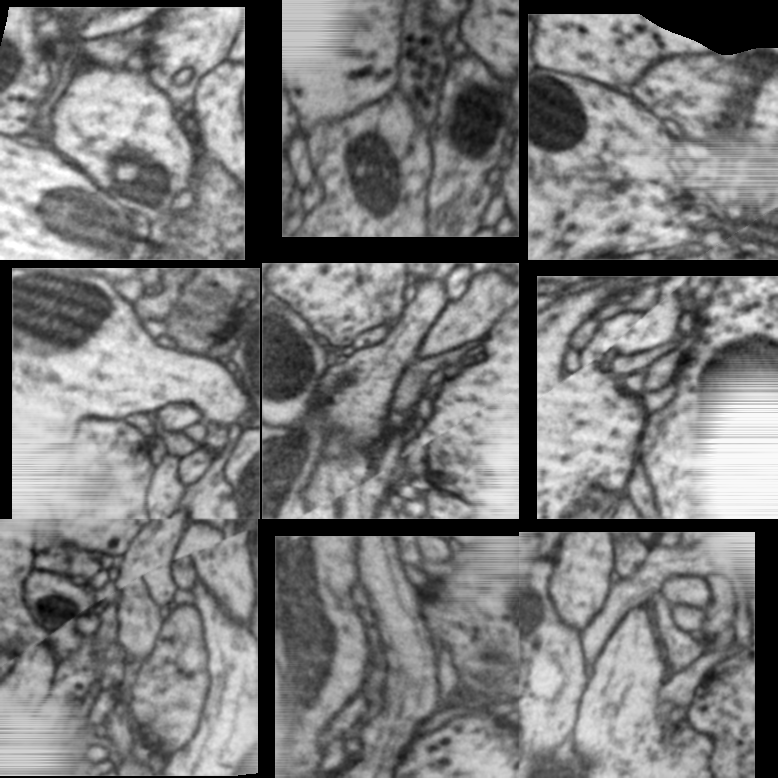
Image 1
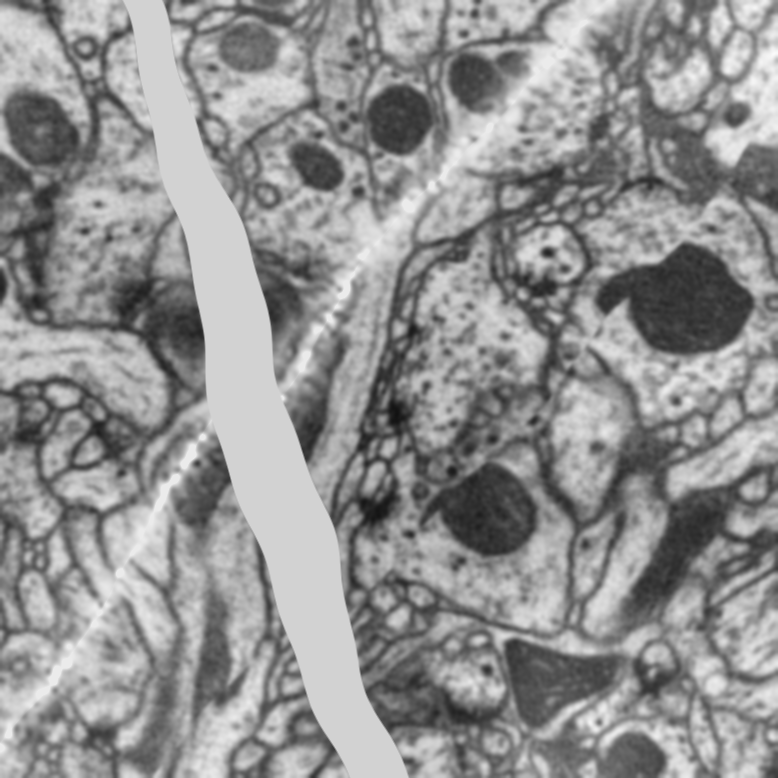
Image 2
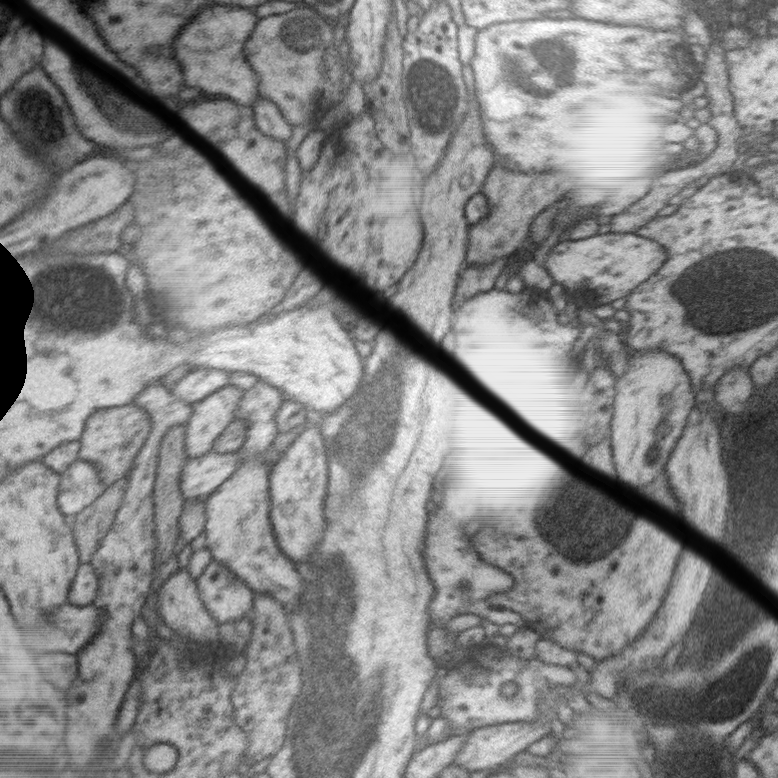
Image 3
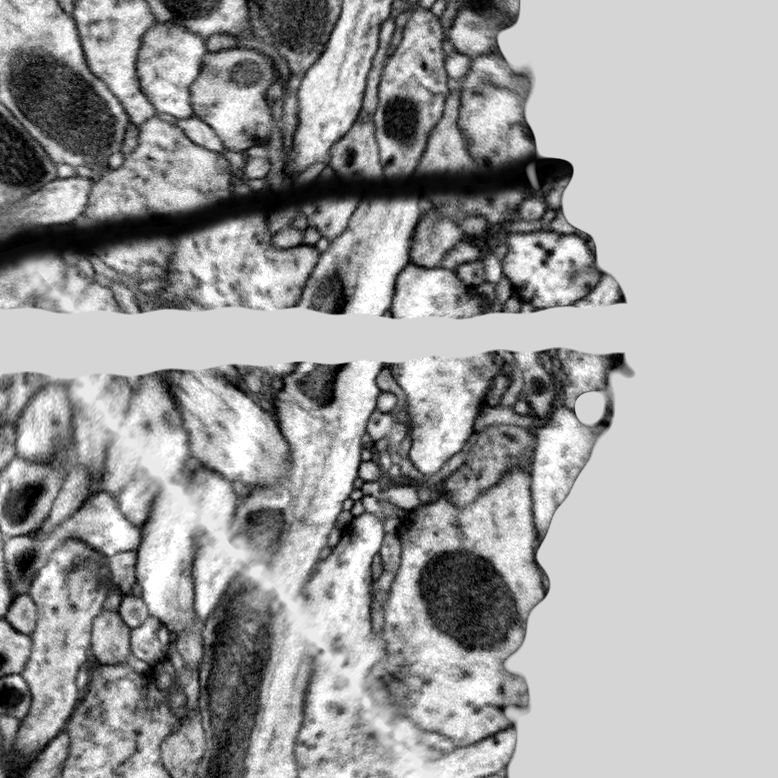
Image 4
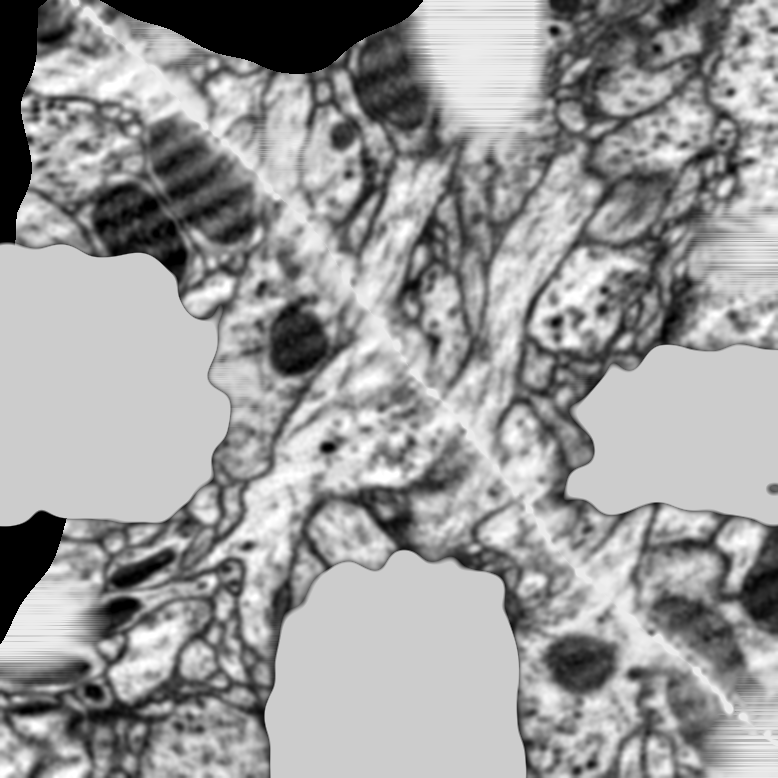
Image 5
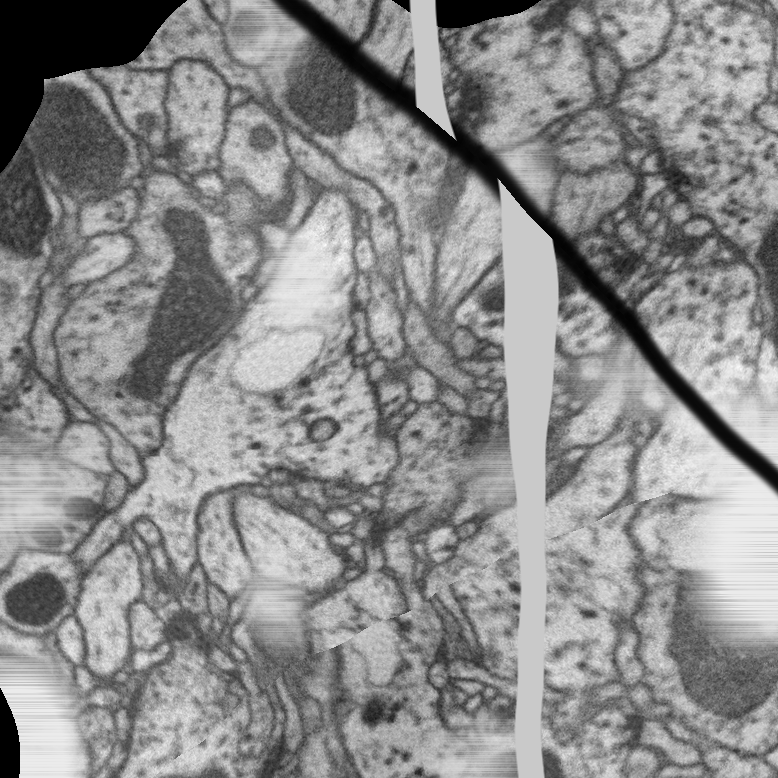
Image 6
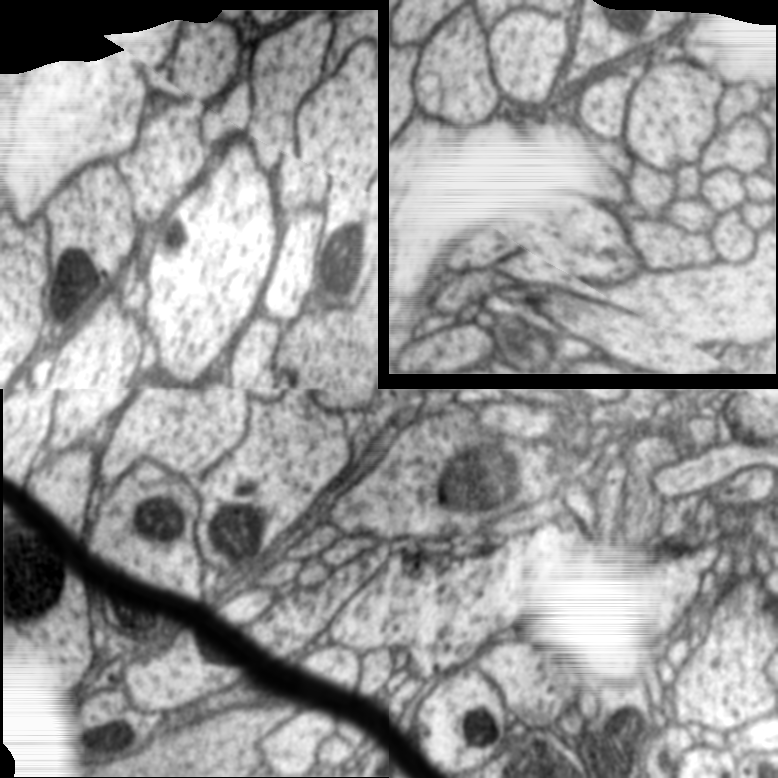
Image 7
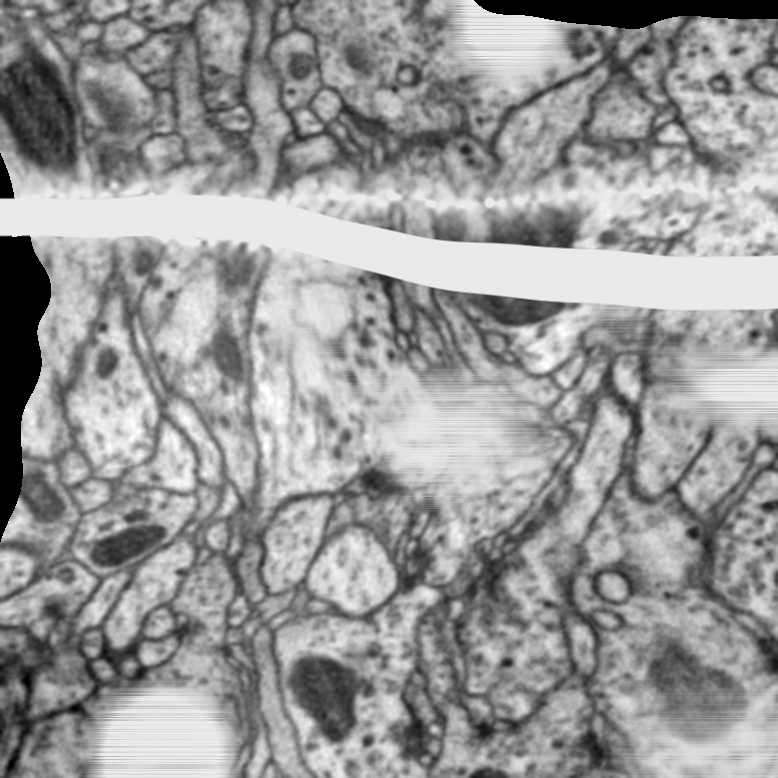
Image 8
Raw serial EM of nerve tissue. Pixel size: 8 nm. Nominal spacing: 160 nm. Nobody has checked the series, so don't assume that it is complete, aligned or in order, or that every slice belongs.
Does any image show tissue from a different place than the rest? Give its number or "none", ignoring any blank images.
7

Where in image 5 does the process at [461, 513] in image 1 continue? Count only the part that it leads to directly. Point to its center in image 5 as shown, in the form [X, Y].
[580, 654]

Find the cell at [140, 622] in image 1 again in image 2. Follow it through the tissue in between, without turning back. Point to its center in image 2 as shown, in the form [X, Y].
[39, 606]

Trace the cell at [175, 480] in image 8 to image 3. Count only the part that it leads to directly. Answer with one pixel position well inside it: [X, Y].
[198, 385]

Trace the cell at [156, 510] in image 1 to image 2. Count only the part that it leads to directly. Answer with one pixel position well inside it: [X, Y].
[56, 453]

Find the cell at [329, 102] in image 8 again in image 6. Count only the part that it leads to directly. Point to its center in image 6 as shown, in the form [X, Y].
[303, 201]

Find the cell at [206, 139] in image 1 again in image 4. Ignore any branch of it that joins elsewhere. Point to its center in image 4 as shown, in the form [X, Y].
[170, 60]

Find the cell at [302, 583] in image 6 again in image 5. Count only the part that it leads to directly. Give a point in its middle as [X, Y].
[367, 560]

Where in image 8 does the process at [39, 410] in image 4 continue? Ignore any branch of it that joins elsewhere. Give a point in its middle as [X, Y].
[93, 494]

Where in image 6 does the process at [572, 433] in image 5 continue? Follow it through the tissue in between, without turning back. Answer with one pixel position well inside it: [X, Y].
[431, 354]

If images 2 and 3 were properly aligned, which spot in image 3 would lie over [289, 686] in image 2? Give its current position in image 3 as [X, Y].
[447, 691]

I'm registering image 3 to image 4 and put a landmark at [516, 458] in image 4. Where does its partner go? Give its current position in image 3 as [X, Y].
[592, 402]

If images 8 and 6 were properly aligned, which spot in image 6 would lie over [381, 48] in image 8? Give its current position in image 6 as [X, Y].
[352, 94]

